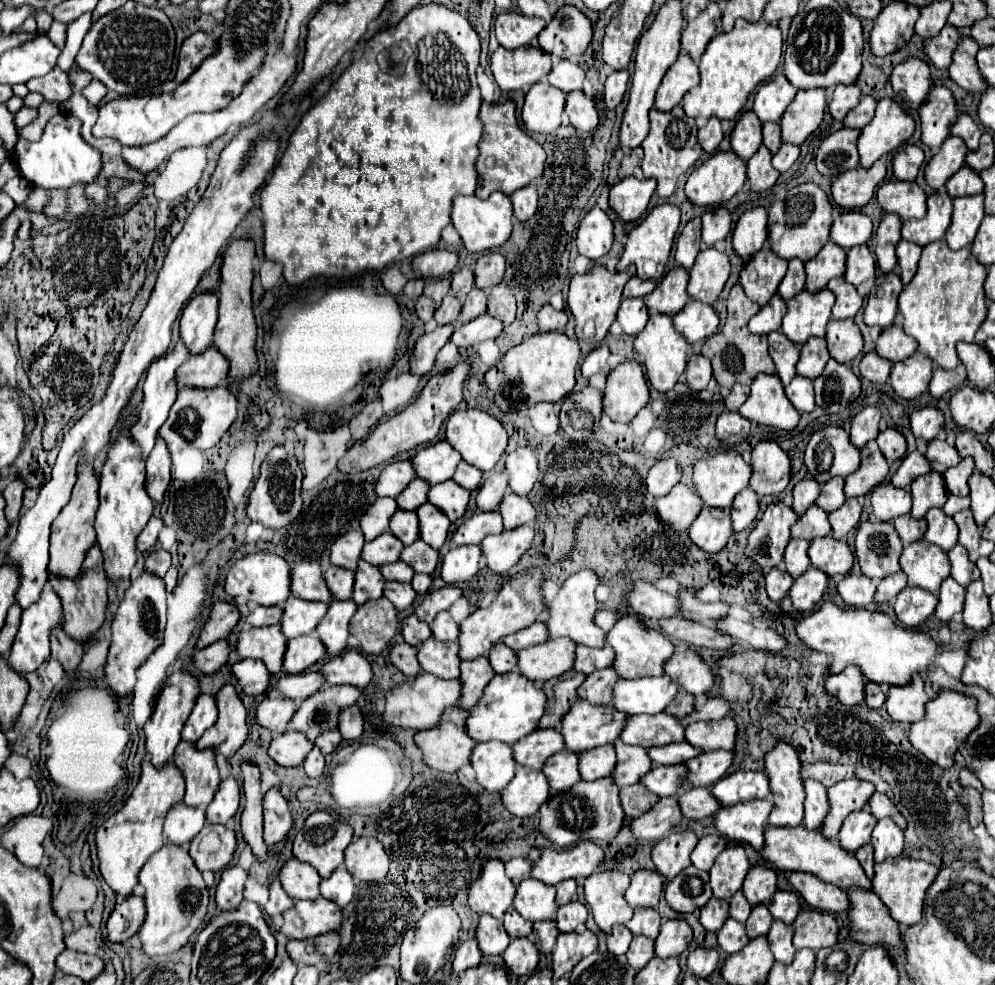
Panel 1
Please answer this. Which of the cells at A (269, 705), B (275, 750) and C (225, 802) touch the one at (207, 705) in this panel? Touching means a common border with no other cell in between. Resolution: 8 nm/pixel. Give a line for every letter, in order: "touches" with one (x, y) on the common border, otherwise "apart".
A: apart
B: apart
C: apart

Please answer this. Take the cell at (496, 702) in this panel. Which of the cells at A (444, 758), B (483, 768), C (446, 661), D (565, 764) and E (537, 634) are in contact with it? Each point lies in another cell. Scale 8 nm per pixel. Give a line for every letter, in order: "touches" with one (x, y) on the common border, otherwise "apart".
A: touches (467, 730)
B: touches (490, 739)
C: apart
D: apart
E: apart

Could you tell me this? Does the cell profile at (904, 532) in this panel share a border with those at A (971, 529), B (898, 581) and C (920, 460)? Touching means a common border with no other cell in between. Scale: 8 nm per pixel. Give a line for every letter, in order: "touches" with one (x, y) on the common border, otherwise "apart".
A: apart
B: apart
C: apart

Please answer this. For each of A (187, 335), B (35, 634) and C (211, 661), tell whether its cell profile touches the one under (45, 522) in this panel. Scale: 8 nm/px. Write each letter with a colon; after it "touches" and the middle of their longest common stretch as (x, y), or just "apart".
A: touches (188, 301)
B: touches (37, 600)
C: apart

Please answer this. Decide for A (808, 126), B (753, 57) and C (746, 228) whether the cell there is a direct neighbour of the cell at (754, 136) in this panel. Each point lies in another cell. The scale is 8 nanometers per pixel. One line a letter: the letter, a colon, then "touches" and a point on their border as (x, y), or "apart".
A: apart
B: touches (739, 114)
C: apart

